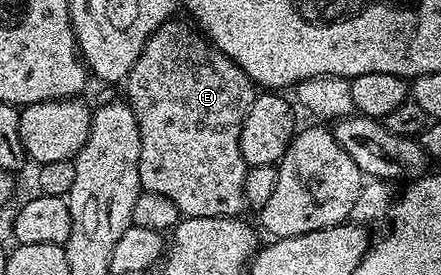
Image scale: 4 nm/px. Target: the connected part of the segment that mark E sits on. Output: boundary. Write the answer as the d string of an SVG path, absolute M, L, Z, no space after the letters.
M165 22L151 34L125 80L125 102L133 109L141 133L139 186L169 197L183 217L242 216L247 207L248 166L241 157L241 125L255 100L256 84L190 22L175 22Z

